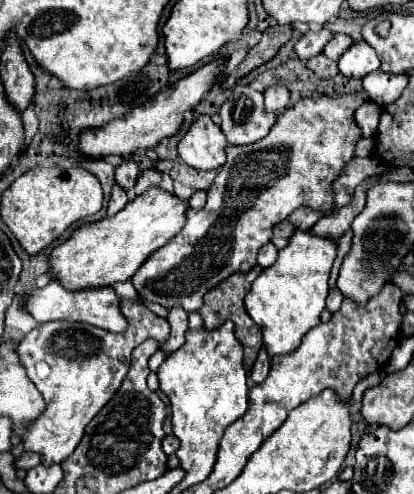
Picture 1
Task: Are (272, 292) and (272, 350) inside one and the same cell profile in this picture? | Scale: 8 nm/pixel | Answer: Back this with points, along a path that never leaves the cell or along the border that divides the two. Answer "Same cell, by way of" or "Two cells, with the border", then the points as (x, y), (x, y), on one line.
Same cell, by way of (275, 318)

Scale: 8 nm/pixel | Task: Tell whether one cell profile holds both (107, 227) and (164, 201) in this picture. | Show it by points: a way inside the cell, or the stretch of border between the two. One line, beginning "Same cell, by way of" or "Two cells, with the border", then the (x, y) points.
Same cell, by way of (117, 226)

